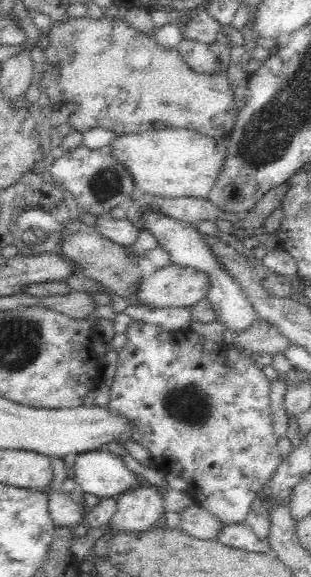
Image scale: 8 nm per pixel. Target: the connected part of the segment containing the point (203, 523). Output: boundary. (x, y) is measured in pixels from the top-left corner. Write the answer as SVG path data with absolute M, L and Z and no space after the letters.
M198 503L179 512L179 528L197 539L215 540L224 523Z

